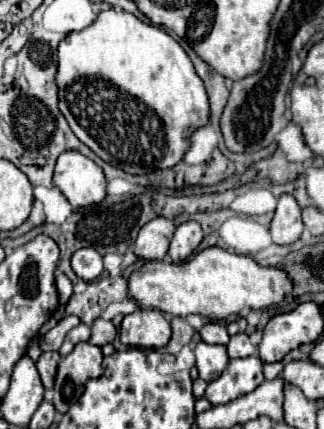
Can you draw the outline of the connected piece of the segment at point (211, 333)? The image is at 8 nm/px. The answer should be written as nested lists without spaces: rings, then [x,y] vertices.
[[[211,321],[199,329],[199,335],[201,335],[203,343],[219,343],[219,345],[229,343],[229,335],[227,335],[227,329],[223,323]]]

